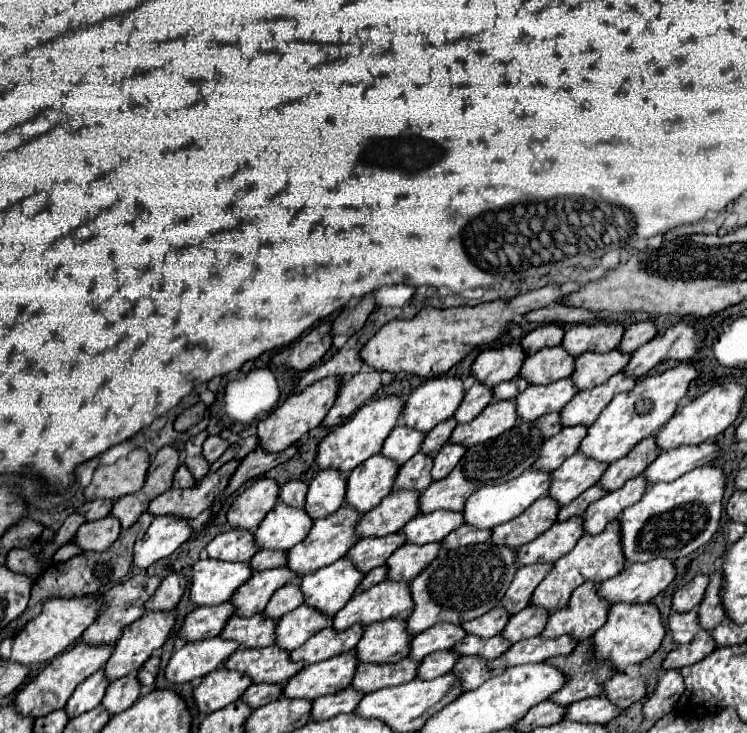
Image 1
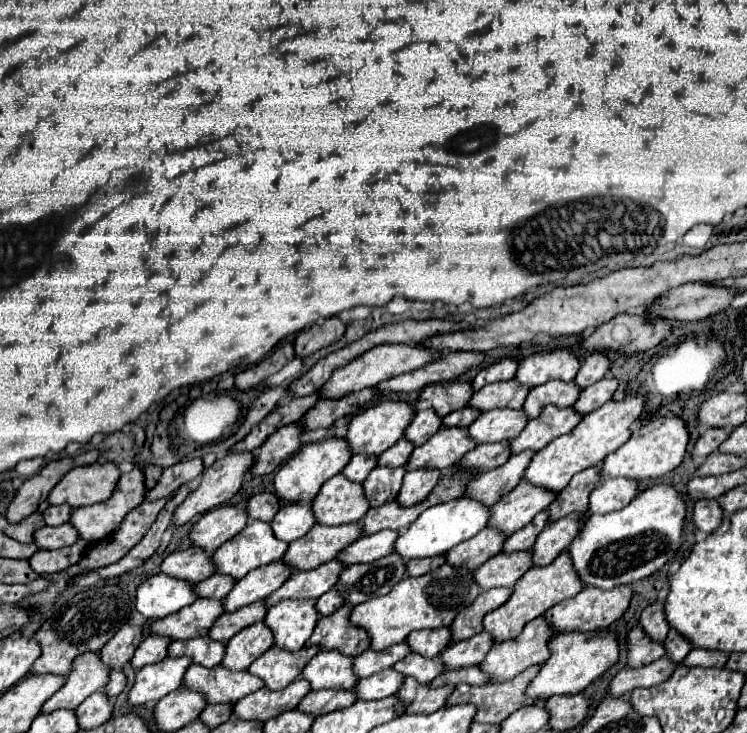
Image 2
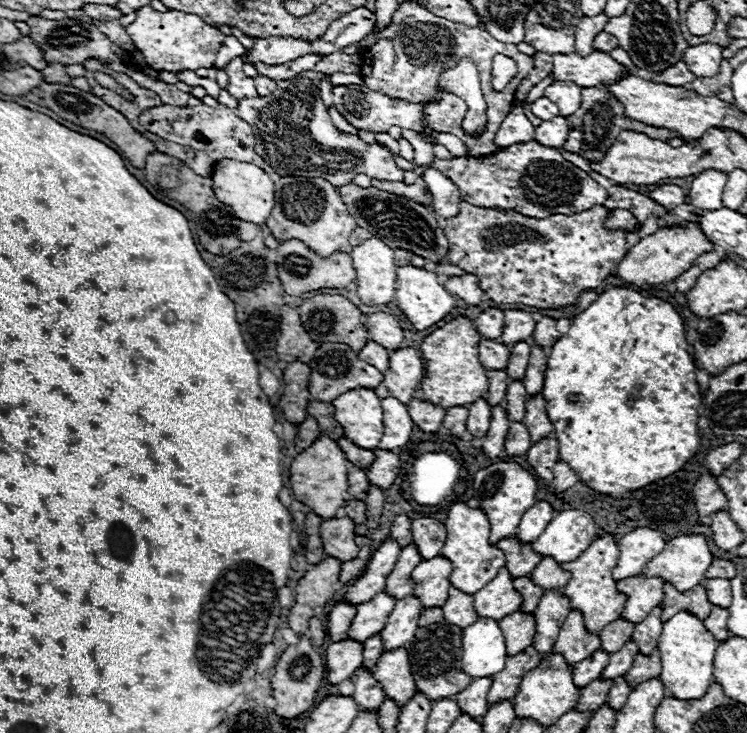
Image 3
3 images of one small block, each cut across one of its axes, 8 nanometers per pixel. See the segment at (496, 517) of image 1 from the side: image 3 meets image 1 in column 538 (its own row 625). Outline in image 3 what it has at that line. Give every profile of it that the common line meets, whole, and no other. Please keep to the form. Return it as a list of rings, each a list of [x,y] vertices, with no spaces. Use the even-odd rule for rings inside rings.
[[[482,618],[464,628],[462,670],[472,678],[494,676],[504,670],[506,644],[496,620]]]

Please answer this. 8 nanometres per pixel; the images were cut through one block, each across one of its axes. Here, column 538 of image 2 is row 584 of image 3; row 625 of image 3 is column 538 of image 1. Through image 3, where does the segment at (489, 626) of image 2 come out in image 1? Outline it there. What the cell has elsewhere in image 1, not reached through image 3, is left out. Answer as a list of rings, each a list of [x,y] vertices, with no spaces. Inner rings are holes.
[[[612,520],[600,534],[596,534],[596,536],[584,534],[566,556],[562,556],[554,562],[550,574],[536,586],[530,604],[540,606],[548,612],[562,610],[568,604],[568,598],[574,588],[578,588],[580,584],[584,584],[588,580],[592,580],[594,584],[600,584],[608,578],[616,576],[622,570],[622,566],[624,566],[624,556],[622,556],[622,548],[620,548],[620,526],[616,520]]]

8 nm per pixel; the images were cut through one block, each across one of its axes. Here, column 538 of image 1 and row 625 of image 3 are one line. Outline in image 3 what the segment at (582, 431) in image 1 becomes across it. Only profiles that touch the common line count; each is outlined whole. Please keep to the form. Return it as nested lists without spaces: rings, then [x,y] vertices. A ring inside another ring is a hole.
[[[450,586],[450,592],[448,592],[448,600],[446,604],[442,606],[442,612],[444,612],[444,620],[448,624],[456,624],[460,628],[466,628],[470,624],[474,624],[474,620],[478,620],[476,612],[474,612],[474,598],[468,596],[468,594],[462,594],[458,588],[452,588]]]

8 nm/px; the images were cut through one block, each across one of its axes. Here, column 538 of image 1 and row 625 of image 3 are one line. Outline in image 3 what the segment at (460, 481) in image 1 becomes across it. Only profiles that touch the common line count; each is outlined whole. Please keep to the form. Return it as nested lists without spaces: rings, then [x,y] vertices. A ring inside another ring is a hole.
[[[446,622],[432,624],[428,628],[418,628],[414,640],[406,646],[408,648],[408,658],[412,666],[412,678],[416,682],[416,690],[422,692],[428,700],[436,702],[440,698],[454,696],[462,692],[472,678],[466,676],[460,668],[462,660],[462,628],[450,626]]]

